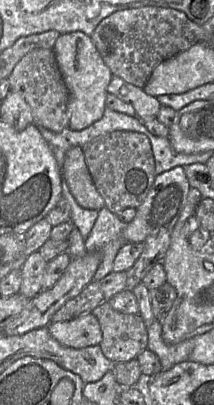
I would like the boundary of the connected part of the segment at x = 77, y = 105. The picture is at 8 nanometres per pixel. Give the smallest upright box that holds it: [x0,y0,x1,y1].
[52,31,112,131]

